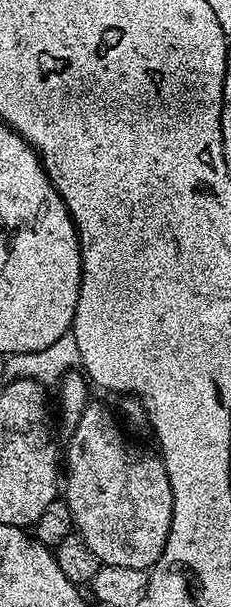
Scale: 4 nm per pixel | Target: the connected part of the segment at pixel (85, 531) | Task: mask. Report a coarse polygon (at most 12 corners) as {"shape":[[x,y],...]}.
{"shape":[[85,407],[63,500],[100,565],[148,571],[171,480],[112,412]]}

